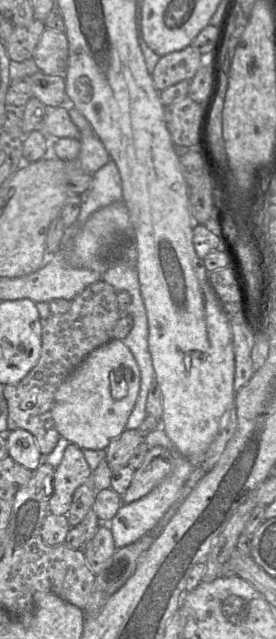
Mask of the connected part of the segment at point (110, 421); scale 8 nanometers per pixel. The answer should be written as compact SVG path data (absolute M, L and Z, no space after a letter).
M112 339L89 353L78 367L64 380L55 393L52 416L61 437L79 448L100 450L125 430L140 390L140 370L127 346L120 339Z

